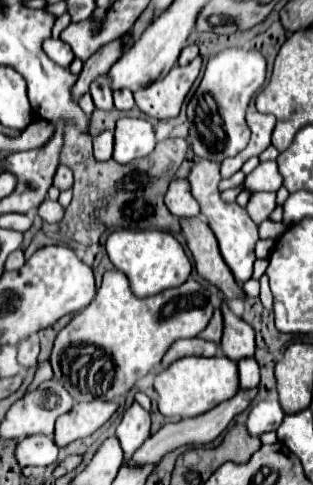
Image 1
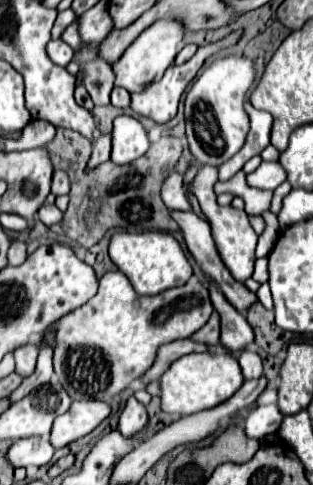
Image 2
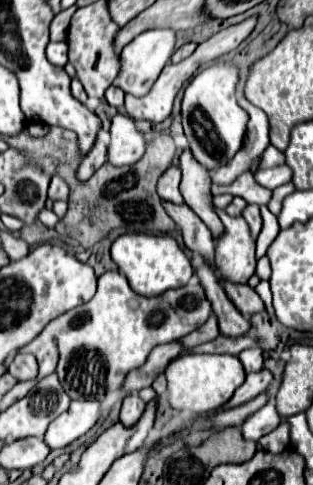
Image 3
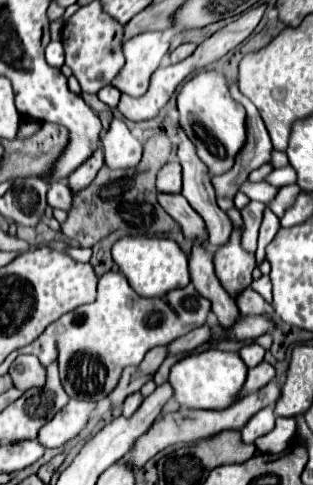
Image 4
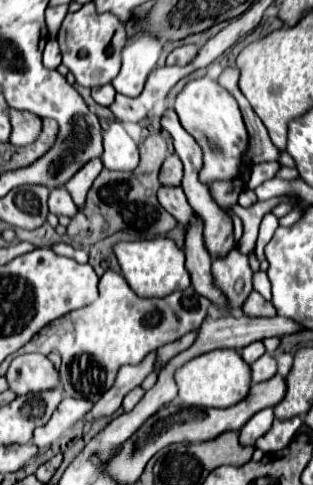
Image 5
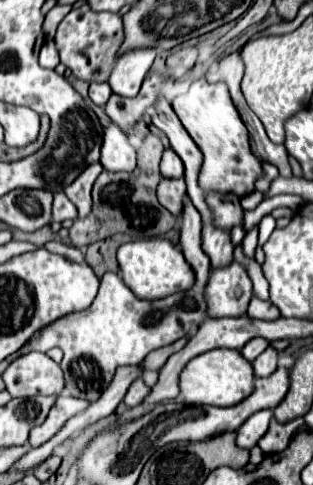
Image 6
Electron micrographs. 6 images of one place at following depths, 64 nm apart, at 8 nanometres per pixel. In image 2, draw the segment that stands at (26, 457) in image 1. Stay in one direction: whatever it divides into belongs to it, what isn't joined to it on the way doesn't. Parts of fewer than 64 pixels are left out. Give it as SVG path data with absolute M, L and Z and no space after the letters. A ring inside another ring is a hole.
M32 436L32 438L16 440L8 448L6 458L14 468L18 468L18 466L28 468L28 466L44 466L44 464L48 464L52 460L52 454L54 454L54 448L46 438Z

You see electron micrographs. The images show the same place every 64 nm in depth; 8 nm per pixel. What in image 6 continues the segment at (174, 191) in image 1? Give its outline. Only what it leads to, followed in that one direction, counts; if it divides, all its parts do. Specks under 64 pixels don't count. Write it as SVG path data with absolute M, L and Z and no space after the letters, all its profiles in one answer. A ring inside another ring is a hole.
M166 148L164 154L162 154L160 172L162 172L162 176L172 176L172 178L184 176L184 164L182 164L180 156L172 148Z

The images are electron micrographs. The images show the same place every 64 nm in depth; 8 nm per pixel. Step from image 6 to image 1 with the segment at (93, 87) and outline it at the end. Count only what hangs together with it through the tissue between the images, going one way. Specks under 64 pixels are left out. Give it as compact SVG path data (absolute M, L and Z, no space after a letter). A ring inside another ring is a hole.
M116 90L114 92L114 106L118 110L132 110L134 108L134 96L130 90Z

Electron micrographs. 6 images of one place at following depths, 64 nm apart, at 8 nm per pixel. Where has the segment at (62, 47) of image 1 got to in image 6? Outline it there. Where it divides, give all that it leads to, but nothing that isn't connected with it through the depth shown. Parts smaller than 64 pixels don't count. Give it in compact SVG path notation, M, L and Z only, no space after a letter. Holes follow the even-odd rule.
M46 42L40 50L40 66L42 68L56 68L58 64L60 64L60 58L58 58L56 46L52 42Z

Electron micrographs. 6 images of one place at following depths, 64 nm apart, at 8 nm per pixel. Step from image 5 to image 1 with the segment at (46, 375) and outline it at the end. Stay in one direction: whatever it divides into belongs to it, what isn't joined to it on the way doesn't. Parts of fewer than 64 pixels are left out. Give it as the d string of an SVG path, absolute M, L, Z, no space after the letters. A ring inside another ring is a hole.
M30 336L26 340L22 340L18 346L18 364L28 370L38 362L38 352L40 352L40 344L36 336Z

